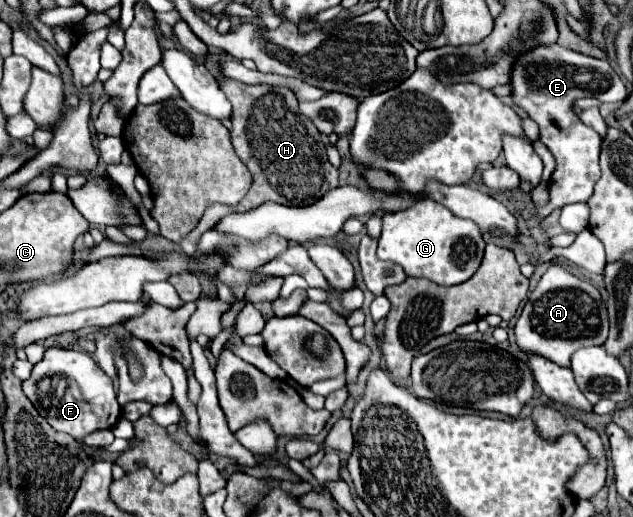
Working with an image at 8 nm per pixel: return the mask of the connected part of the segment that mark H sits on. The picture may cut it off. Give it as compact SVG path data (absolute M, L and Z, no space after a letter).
M223 78L219 86L227 100L233 104L231 140L237 156L253 176L253 186L247 192L247 198L239 202L239 206L227 208L223 204L215 204L203 214L201 222L180 243L181 250L189 256L197 251L199 239L207 228L215 220L223 218L223 214L229 210L249 210L267 200L285 206L307 206L319 200L327 190L335 188L339 178L339 172L327 158L319 130L315 130L315 124L299 112L297 98L291 90L273 88L267 84L249 86L229 78Z

